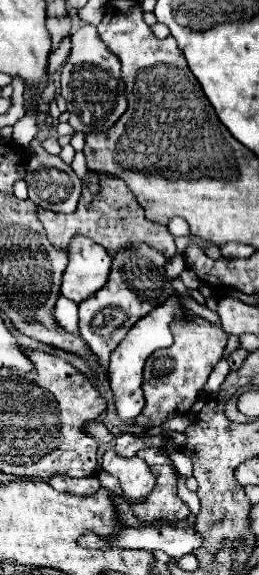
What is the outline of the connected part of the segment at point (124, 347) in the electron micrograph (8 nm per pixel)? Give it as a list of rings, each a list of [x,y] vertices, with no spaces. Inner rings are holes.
[[[171,297],[165,305],[159,305],[145,319],[137,321],[137,325],[133,325],[129,335],[125,335],[121,345],[113,351],[111,369],[109,369],[109,385],[111,385],[111,391],[113,391],[115,405],[117,405],[117,415],[121,419],[133,419],[141,413],[141,409],[145,405],[145,397],[143,397],[143,389],[141,389],[141,385],[143,385],[143,365],[153,351],[157,351],[161,347],[169,347],[173,343],[169,323],[171,323],[171,319],[173,319],[173,315],[179,307],[181,307],[181,303],[175,297]]]

